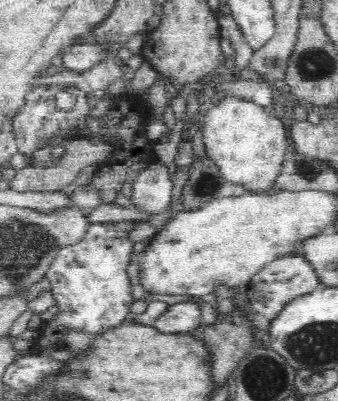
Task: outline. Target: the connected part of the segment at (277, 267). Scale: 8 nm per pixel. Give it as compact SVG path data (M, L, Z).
M300 251L272 260L260 272L254 274L247 283L247 296L252 310L265 316L267 322L270 322L278 316L278 312L282 312L288 301L294 300L296 296L304 296L319 287L321 285L313 264L310 264Z

